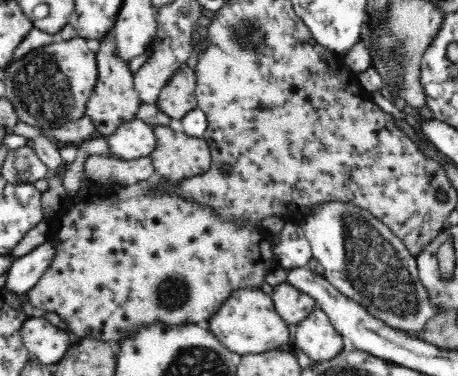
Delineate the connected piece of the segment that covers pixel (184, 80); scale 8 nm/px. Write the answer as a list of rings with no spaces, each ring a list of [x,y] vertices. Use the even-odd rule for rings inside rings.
[[[183,64],[161,89],[156,104],[159,110],[169,115],[176,124],[190,110],[198,107],[196,82],[195,72],[187,64]]]

